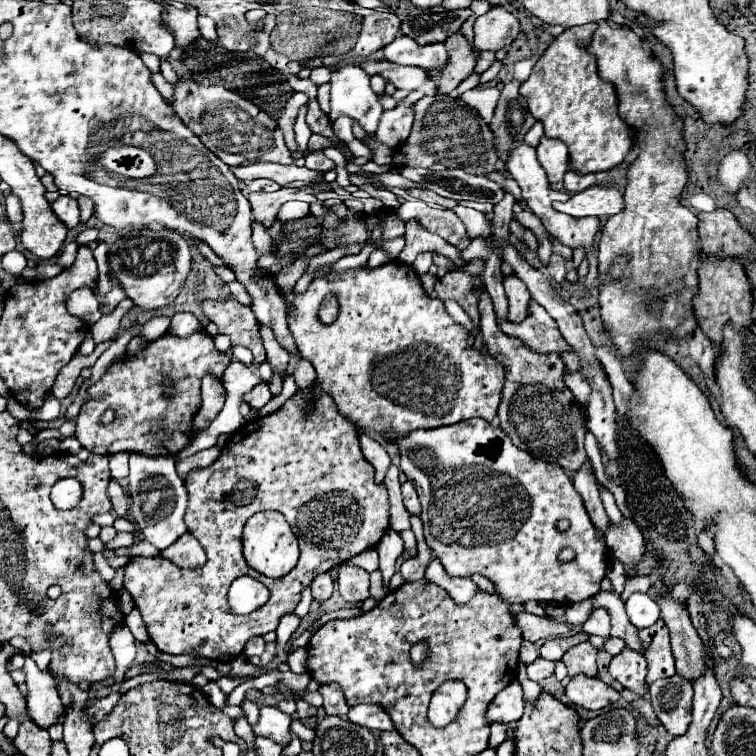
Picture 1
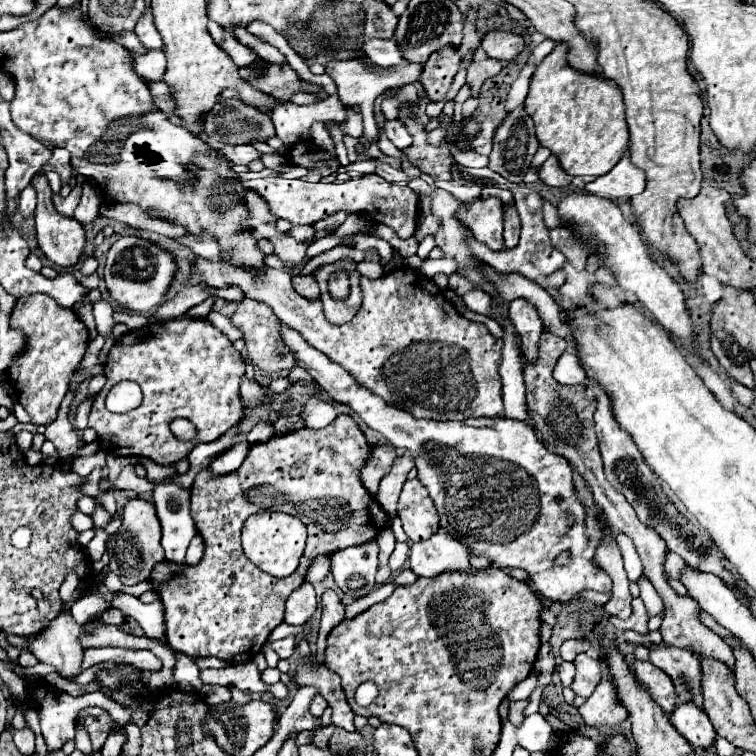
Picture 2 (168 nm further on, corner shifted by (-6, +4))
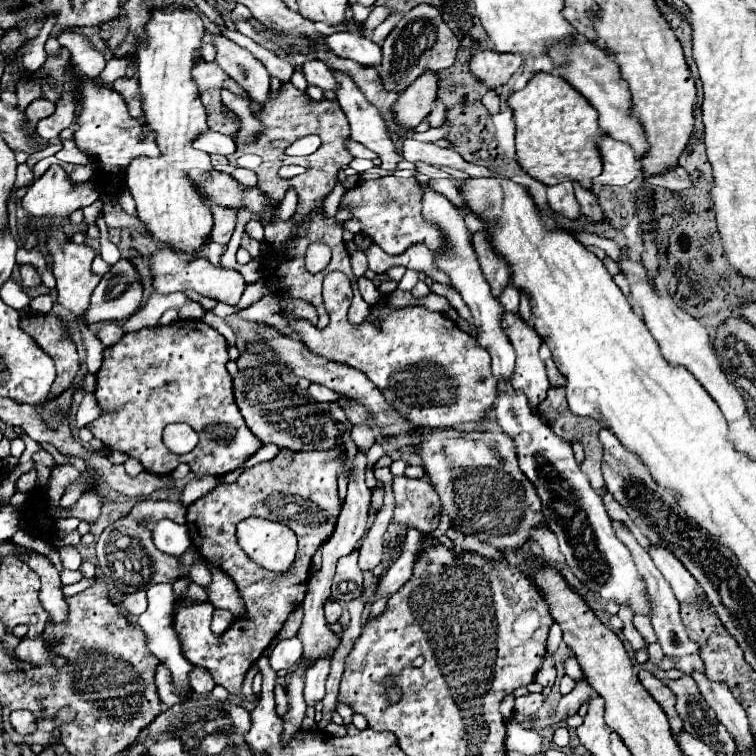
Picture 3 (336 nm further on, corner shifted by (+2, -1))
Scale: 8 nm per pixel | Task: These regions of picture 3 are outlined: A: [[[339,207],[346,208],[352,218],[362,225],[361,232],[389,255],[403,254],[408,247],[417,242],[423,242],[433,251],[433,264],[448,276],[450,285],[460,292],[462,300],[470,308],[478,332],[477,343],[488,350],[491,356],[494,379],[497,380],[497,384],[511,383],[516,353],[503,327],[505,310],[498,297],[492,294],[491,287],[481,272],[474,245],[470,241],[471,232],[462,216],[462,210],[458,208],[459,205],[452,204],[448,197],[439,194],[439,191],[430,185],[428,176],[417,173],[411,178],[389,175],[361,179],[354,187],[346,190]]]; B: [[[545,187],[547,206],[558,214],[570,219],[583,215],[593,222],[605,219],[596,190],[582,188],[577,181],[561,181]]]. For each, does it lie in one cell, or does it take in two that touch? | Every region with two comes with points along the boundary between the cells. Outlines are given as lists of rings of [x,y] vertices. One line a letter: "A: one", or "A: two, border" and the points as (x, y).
A: two, border (411, 176), (420, 190), (421, 217), (430, 222), (441, 235), (441, 243), (433, 251)
B: two, border (573, 181), (574, 197), (581, 214)

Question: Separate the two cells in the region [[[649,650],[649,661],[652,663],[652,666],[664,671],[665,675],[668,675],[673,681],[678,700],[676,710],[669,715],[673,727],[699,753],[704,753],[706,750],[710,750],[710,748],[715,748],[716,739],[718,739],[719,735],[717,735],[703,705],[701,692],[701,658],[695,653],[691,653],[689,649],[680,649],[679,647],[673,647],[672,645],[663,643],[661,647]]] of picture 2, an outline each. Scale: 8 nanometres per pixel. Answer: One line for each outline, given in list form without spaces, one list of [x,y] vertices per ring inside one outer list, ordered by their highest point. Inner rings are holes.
[[[672,645],[649,649],[652,666],[664,671],[673,681],[677,700],[693,702],[705,711],[701,692],[701,658],[689,649],[680,649]]]
[[[678,701],[676,710],[669,715],[669,718],[676,731],[699,753],[715,748],[719,735],[707,713],[698,708],[695,703]]]

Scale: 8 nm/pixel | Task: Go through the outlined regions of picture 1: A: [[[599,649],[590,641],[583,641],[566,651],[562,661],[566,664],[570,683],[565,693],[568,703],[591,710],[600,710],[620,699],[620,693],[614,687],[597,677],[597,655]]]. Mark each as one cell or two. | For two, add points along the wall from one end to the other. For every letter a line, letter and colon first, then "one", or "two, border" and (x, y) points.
A: two, border (596, 676), (587, 676), (579, 673), (570, 678)

